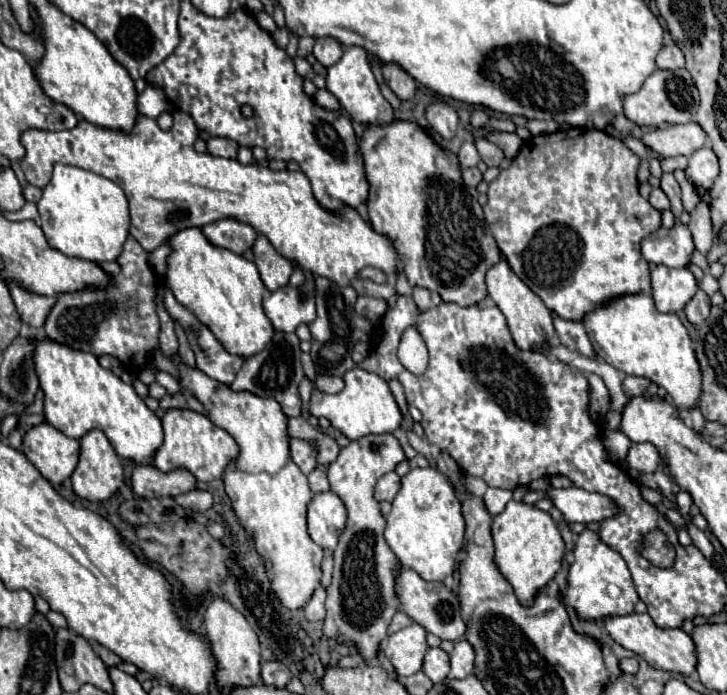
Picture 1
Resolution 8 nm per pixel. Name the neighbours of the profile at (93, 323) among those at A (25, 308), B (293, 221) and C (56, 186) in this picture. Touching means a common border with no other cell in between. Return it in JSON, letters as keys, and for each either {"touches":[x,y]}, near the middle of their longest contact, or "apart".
{"A":{"touches":[49,312]},"B":{"touches":[138,243]},"C":{"touches":[122,247]}}

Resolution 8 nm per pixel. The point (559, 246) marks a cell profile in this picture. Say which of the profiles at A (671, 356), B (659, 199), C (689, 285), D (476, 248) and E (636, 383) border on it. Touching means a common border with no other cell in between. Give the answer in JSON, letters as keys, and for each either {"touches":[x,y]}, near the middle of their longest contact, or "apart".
{"A":{"touches":[613,298]},"B":{"touches":[653,206]},"C":{"touches":[650,280]},"D":{"touches":[491,232]},"E":"apart"}

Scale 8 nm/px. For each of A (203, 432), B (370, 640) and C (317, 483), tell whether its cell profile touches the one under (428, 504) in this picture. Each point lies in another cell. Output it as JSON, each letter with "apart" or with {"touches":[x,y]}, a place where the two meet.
{"A":"apart","B":{"touches":[388,543]},"C":"apart"}

